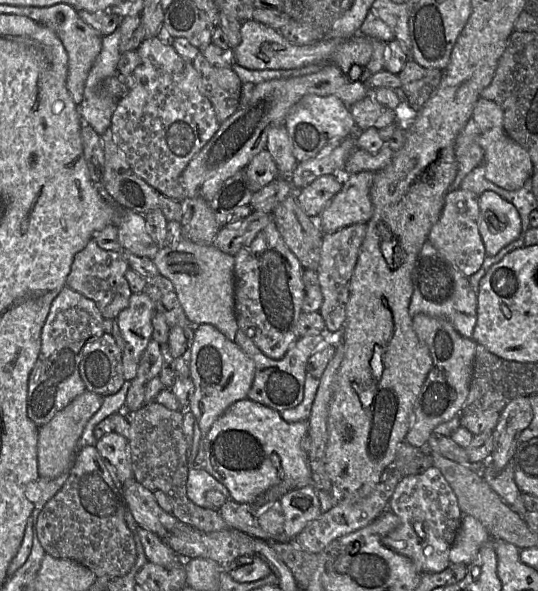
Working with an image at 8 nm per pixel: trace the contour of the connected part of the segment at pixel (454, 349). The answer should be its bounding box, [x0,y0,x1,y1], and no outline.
[405,315,478,448]

